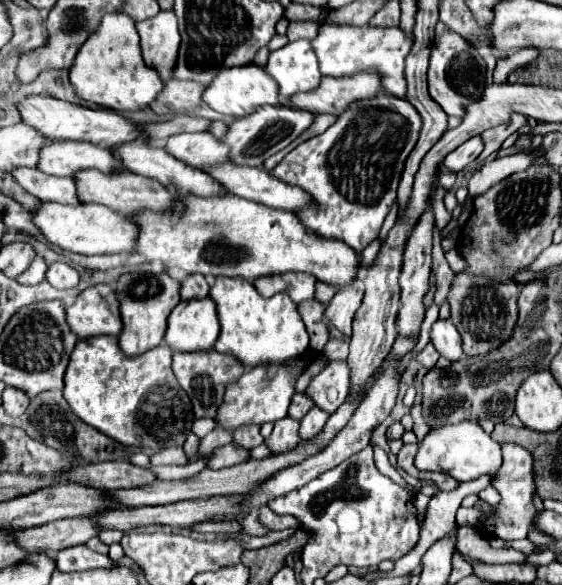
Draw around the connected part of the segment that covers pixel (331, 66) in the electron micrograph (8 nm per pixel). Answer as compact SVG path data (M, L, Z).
M321 24L317 38L311 42L317 52L321 74L333 78L345 78L359 72L377 72L381 88L393 96L405 96L407 82L403 76L405 56L411 50L411 40L401 32L401 28L375 28L375 26L335 26Z

